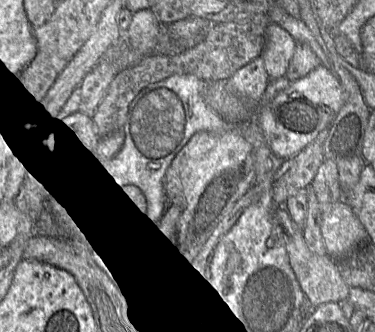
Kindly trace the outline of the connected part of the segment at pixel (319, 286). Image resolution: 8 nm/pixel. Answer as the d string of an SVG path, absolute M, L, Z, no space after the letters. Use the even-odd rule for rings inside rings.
M277 207L275 216L282 230L282 238L291 267L309 303L317 307L328 302L341 303L346 300L350 287L339 273L335 260L328 255L317 255L309 249L303 238L302 228L295 225L284 207Z

